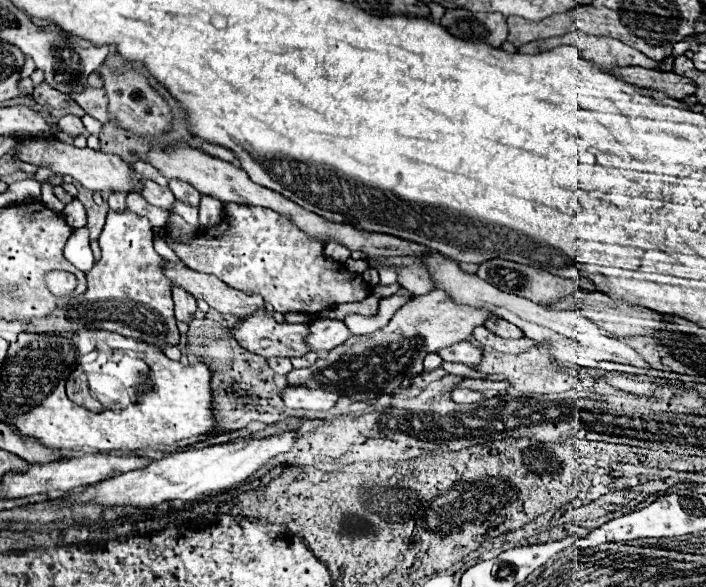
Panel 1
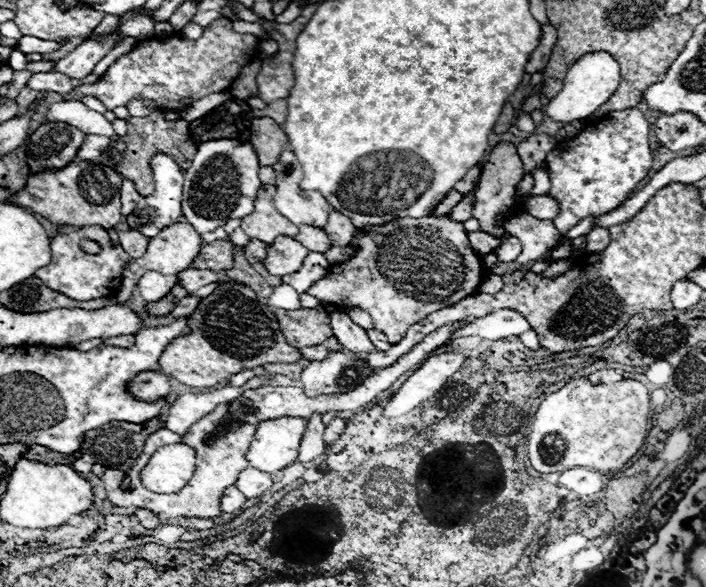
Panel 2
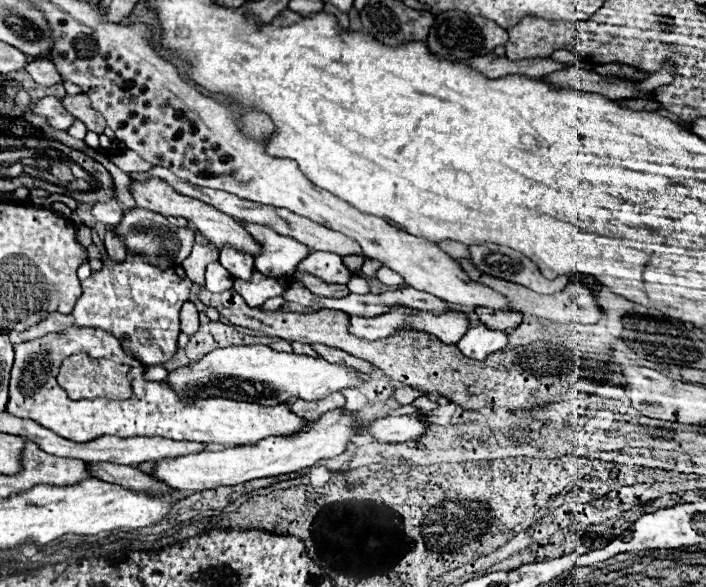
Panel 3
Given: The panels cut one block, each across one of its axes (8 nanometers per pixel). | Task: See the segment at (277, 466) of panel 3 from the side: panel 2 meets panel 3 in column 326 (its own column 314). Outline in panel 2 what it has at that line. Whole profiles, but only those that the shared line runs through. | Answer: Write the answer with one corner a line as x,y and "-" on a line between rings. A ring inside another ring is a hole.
312,414
308,418
304,436
300,440
300,448
298,448
298,462
310,462
316,456
324,454
326,450
326,442
324,442
324,424
320,420
320,414

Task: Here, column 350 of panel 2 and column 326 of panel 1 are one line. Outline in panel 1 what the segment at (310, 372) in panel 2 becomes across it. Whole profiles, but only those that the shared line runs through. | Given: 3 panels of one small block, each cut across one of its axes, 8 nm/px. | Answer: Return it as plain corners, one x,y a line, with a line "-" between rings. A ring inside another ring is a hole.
435,289
424,296
414,296
392,316
390,324
378,332
372,332
370,336
352,336
338,348
330,350
314,366
292,370
288,374
288,384
302,384
306,388
318,388
320,384
322,390
350,396
352,400
372,400
374,396
394,392
404,378
420,374
426,354
468,340
474,328
482,326
490,318
498,316
494,316
494,312
486,312
486,308
454,304
444,291

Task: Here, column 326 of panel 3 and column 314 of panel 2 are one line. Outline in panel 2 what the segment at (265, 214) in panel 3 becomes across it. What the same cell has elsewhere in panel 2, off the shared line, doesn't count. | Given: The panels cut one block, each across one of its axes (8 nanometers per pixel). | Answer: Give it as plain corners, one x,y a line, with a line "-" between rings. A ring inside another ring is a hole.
300,226
300,234
296,236
296,240
304,244
308,250
320,252
320,254
324,254
332,246
326,232
320,228
312,228
312,226

